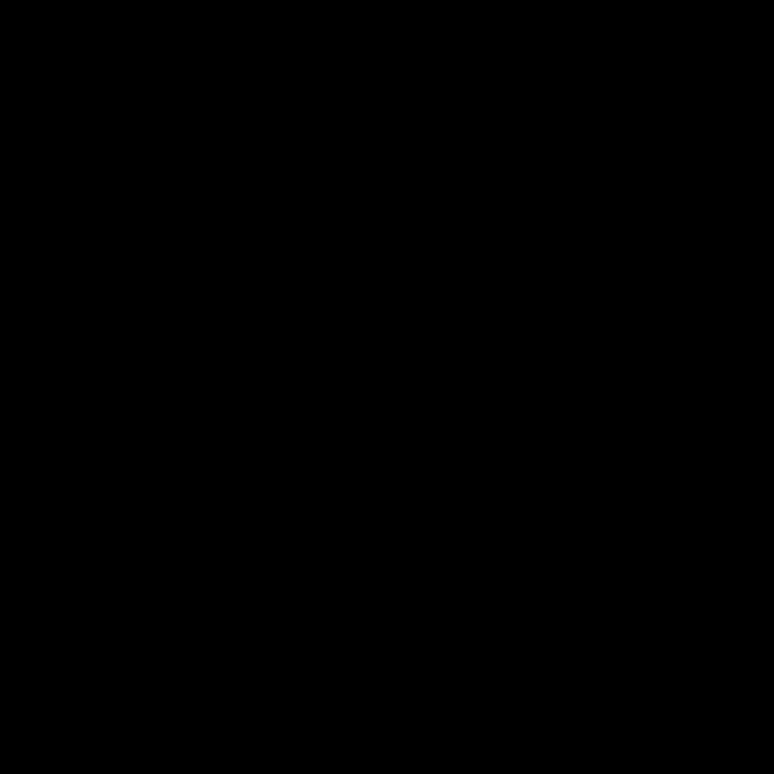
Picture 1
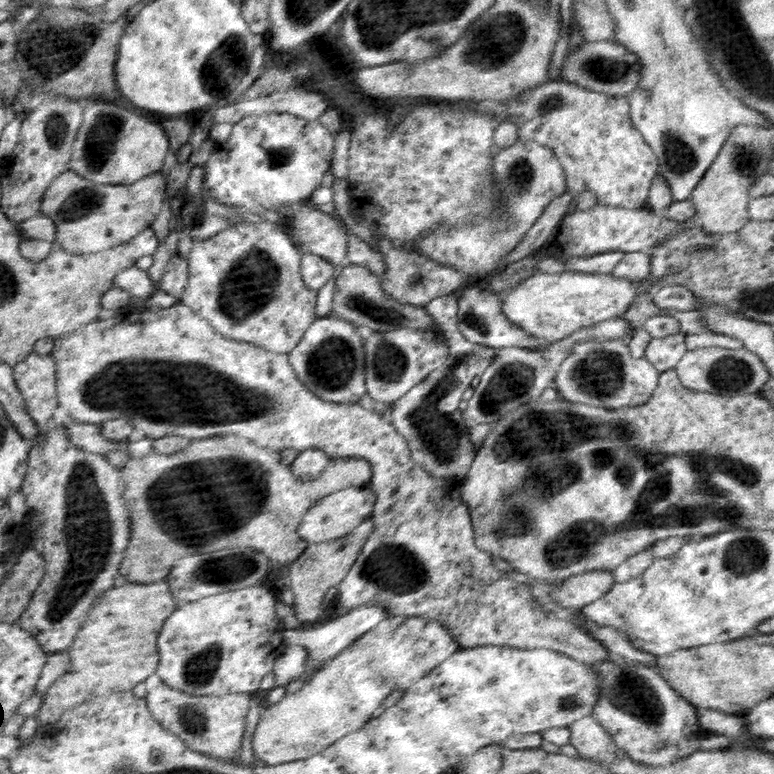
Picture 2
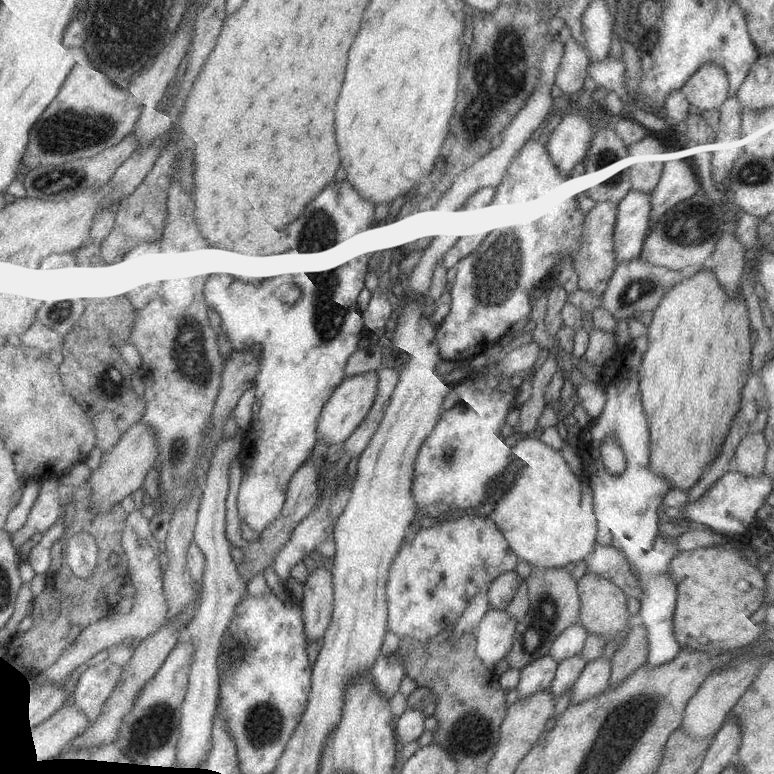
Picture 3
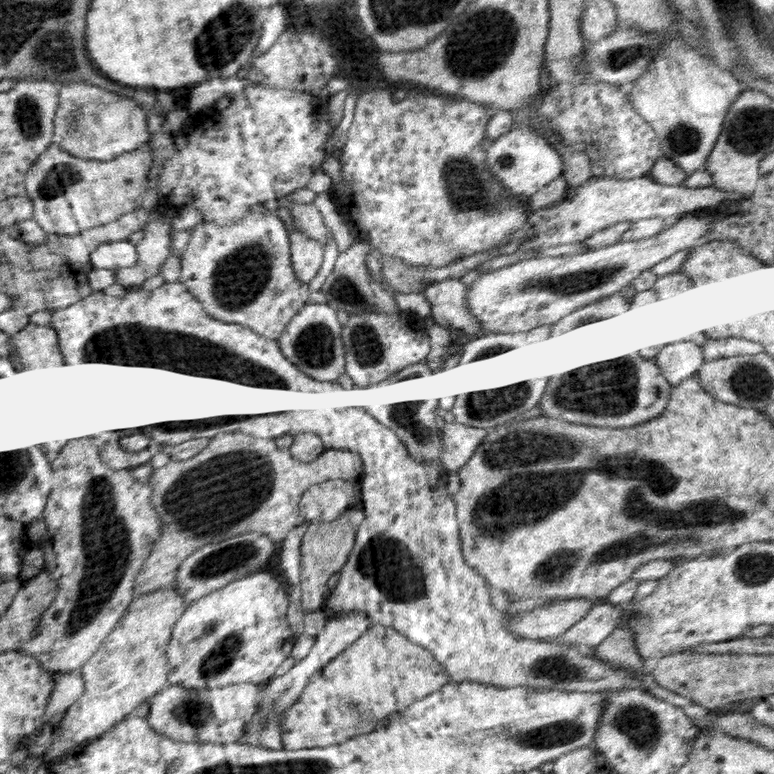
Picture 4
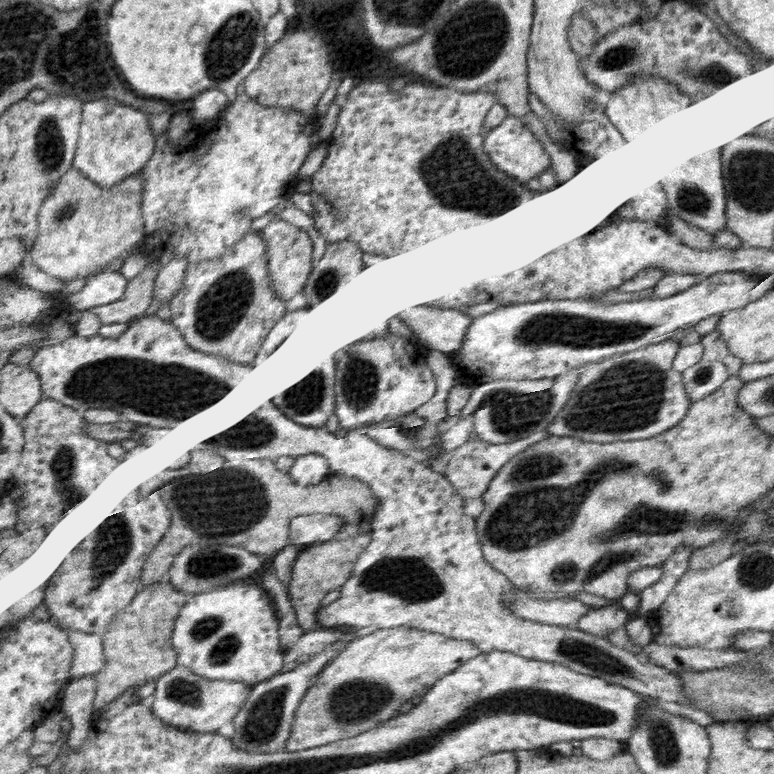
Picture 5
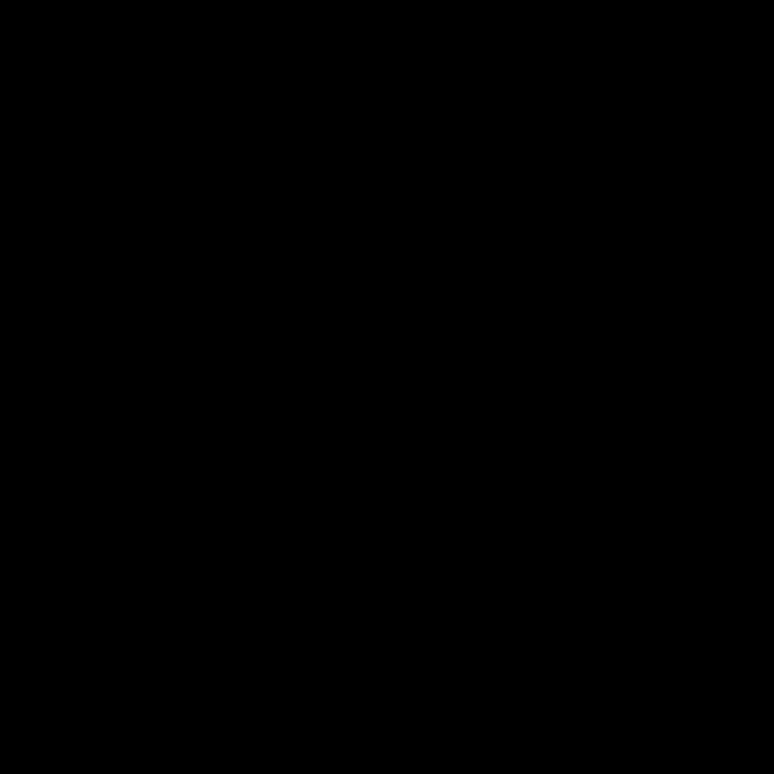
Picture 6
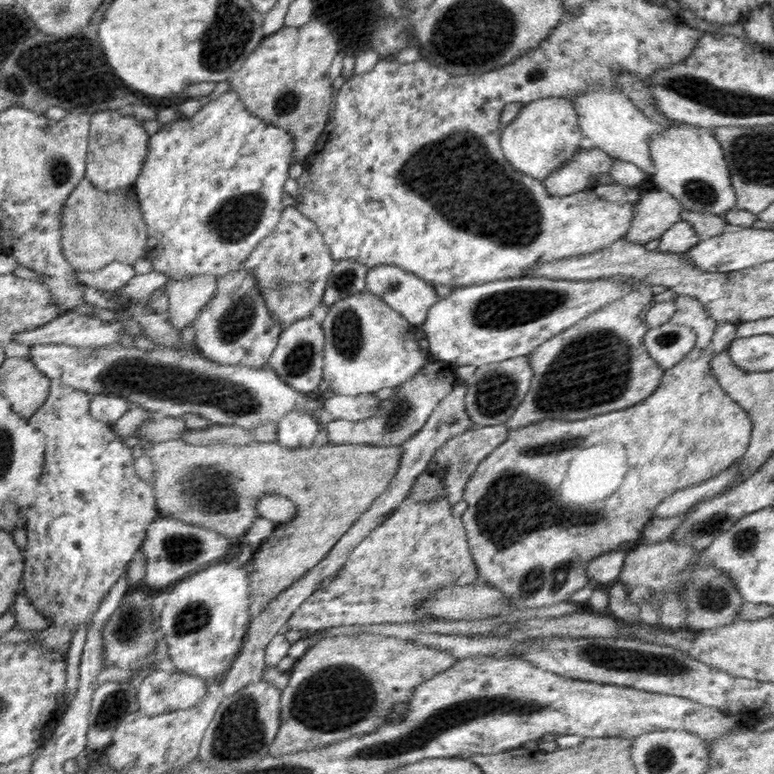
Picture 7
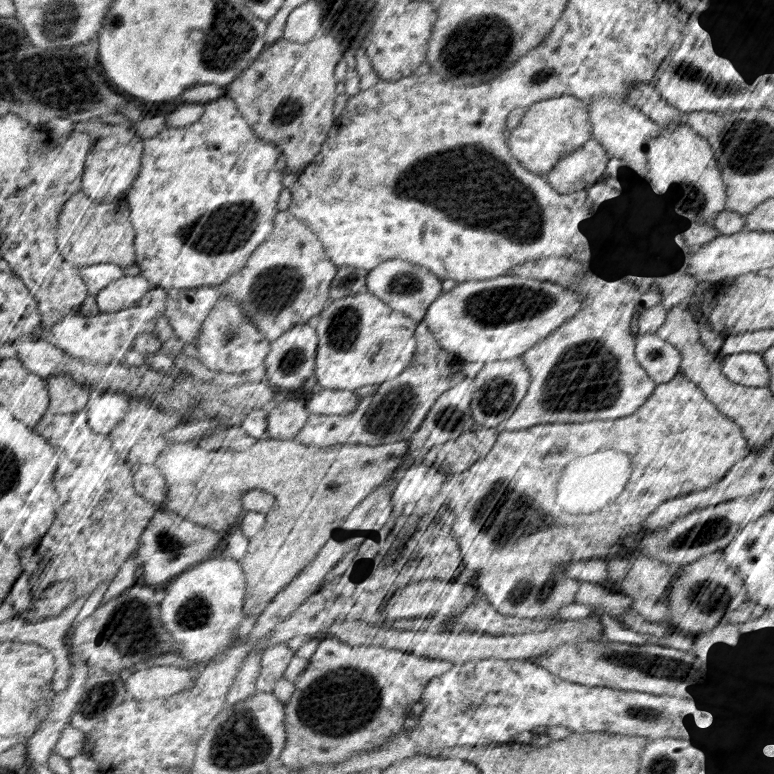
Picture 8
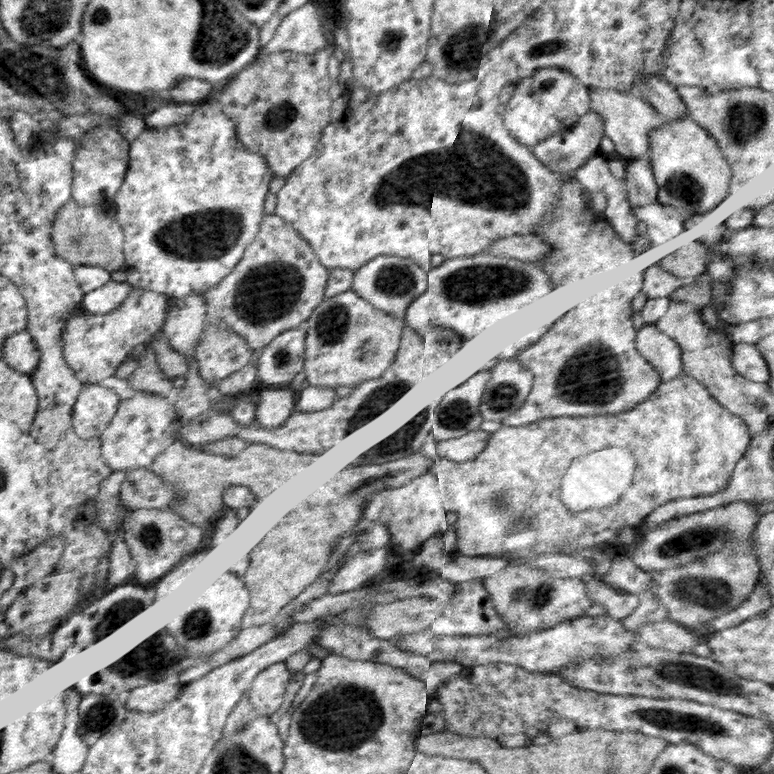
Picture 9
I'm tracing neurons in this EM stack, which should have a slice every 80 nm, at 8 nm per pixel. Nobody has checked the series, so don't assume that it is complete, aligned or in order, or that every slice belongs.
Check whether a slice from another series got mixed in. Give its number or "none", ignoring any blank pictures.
3

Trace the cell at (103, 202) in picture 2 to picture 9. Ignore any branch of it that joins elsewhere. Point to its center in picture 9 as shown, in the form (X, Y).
(86, 236)

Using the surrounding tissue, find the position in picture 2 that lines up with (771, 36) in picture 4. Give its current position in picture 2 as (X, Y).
(771, 58)

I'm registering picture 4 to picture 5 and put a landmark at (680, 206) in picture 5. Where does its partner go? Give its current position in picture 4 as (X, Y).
(668, 154)

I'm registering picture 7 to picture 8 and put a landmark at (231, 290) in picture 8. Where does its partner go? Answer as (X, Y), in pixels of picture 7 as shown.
(235, 284)

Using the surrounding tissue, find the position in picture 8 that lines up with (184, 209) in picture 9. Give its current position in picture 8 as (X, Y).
(191, 207)

